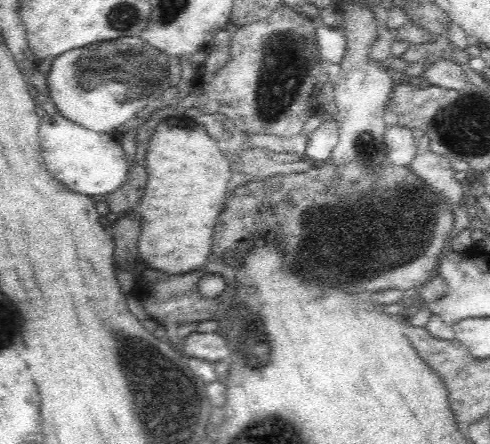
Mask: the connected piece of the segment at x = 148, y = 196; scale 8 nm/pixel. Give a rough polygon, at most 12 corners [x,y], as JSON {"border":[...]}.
{"border":[[160,120],[137,206],[141,258],[211,254],[231,164],[201,123]]}

